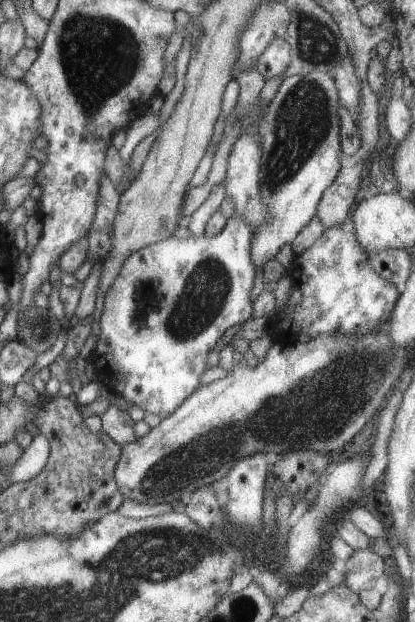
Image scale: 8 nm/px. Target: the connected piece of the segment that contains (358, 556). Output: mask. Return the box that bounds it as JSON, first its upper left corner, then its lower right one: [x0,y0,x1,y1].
[338,550,384,593]

